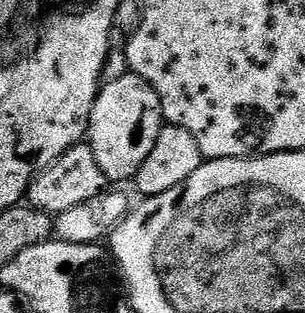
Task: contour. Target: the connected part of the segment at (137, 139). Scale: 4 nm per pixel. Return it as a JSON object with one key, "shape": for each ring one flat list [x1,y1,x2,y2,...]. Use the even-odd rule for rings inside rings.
{"shape":[[129,72,101,85,100,94,90,112,86,142,109,183,120,184,116,182,135,179,138,168,142,168,146,156,150,156,154,148,154,140,158,140,161,125,160,97,150,84,146,84,146,80]]}

